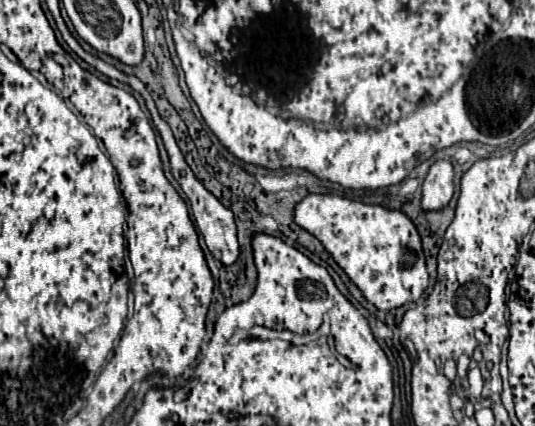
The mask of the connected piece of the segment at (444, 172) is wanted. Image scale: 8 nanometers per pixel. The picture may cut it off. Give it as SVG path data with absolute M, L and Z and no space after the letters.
M436 161L422 185L422 207L430 211L438 211L446 207L454 195L454 185L452 185L454 169L450 161Z

